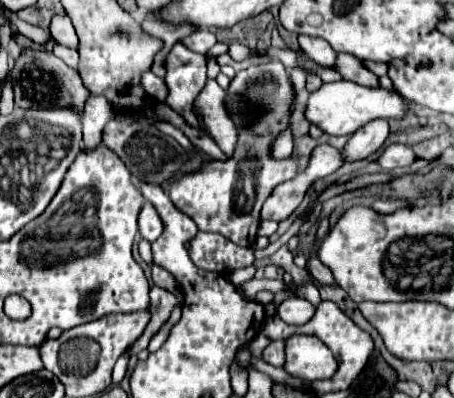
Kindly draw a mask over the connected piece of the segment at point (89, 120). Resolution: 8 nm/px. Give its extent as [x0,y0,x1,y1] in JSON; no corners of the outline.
[82,95,114,149]

